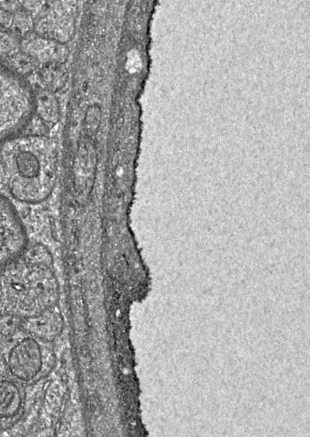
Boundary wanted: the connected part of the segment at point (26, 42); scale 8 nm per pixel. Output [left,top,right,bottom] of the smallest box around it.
[19,32,67,65]

